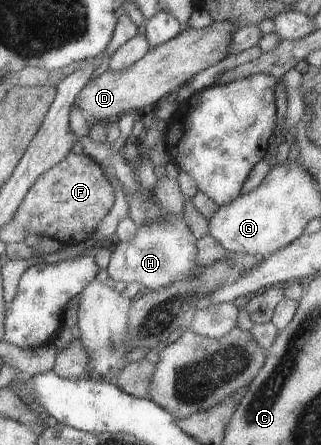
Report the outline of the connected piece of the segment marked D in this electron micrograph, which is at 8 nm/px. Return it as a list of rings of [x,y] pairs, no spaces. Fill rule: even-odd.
[[[229,21],[212,22],[199,29],[187,27],[169,41],[150,48],[141,59],[125,67],[123,71],[106,70],[87,81],[75,97],[75,105],[88,123],[115,120],[130,111],[147,111],[167,94],[186,85],[194,74],[225,59],[229,55],[229,39],[235,31],[237,27]]]

